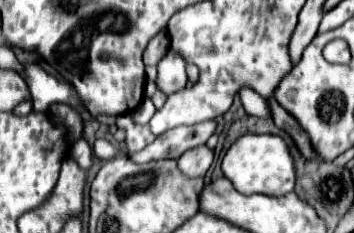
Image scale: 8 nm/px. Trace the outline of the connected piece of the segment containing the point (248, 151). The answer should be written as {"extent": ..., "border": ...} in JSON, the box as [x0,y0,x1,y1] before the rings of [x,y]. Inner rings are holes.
{"extent":[222,135,294,195],"border":[[[242,135],[238,141],[232,143],[232,147],[226,151],[222,159],[222,171],[224,177],[232,181],[232,185],[242,193],[242,195],[252,195],[252,193],[264,193],[264,195],[286,195],[294,191],[294,163],[290,157],[290,151],[282,137],[276,135]]]}

